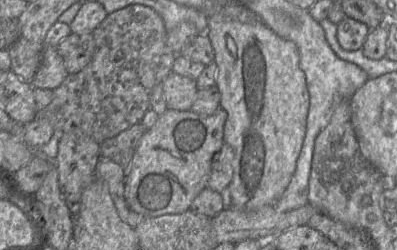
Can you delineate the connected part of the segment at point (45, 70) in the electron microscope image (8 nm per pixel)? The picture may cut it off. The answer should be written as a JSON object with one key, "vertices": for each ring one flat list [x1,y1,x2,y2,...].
{"vertices":[[44,44,41,65,31,83,32,87,54,90,67,76,63,59,56,47]]}

